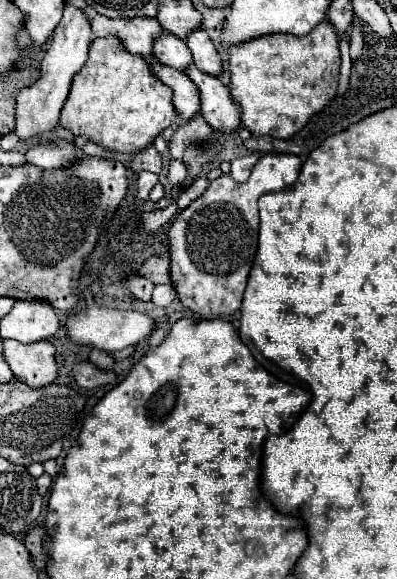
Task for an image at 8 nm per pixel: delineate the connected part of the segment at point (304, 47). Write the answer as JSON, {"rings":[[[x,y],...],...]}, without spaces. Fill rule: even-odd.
{"rings":[[[322,21],[304,37],[296,37],[290,33],[272,33],[262,35],[258,39],[250,39],[246,43],[232,45],[230,49],[230,93],[236,103],[242,107],[242,125],[252,131],[252,135],[270,135],[276,139],[294,137],[308,119],[322,111],[326,103],[336,95],[338,89],[338,69],[340,69],[340,49],[338,35],[330,21]]]}

